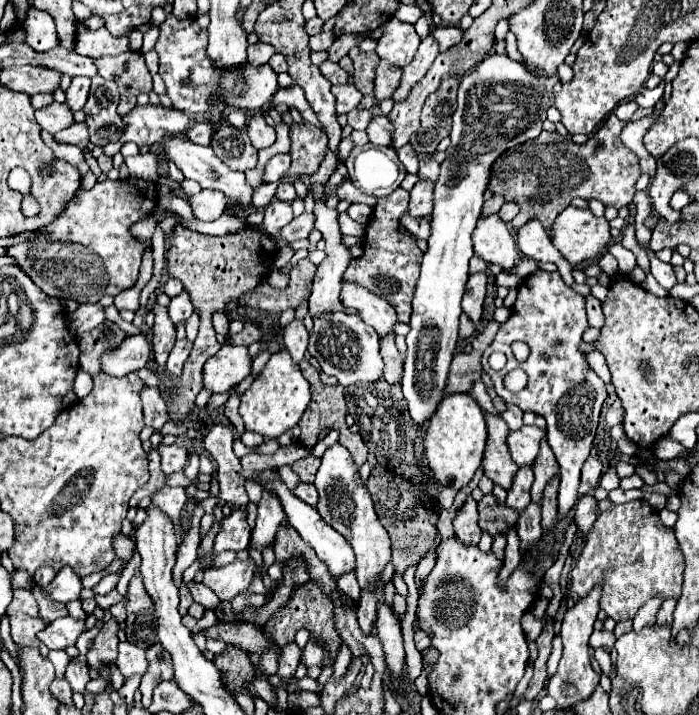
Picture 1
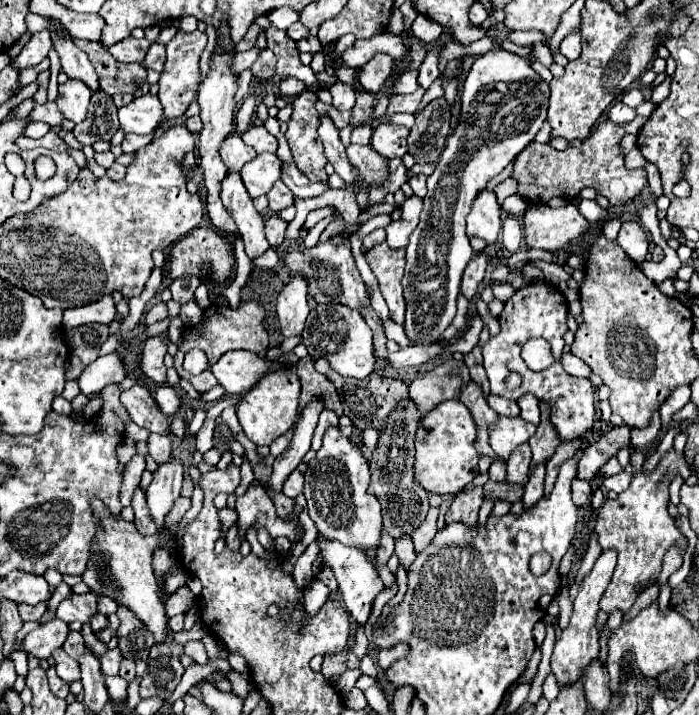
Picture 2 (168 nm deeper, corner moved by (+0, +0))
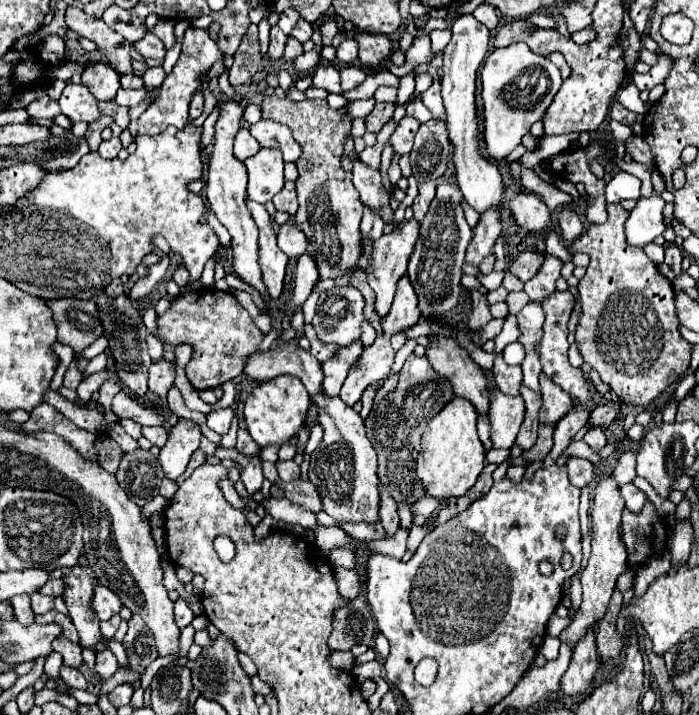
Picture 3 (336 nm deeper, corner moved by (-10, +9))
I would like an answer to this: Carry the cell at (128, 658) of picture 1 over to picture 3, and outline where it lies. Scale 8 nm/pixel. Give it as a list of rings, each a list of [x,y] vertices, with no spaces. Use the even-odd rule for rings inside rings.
[[[109,648],[97,652],[97,664],[95,664],[95,668],[97,668],[97,672],[99,672],[103,678],[111,678],[111,676],[117,672],[117,668],[119,668],[115,654],[113,654]]]

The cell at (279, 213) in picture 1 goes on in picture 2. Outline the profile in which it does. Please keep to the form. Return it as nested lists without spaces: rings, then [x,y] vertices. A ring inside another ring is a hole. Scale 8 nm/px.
[[[273,215],[271,219],[265,221],[267,241],[271,243],[271,247],[279,247],[285,241],[285,229],[287,229],[287,223],[281,221],[277,215]]]

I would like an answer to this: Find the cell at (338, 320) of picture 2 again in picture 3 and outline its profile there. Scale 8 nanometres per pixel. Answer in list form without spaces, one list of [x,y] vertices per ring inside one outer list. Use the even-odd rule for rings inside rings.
[[[339,286],[323,292],[317,302],[313,328],[321,342],[349,346],[361,340],[365,300],[353,286]]]

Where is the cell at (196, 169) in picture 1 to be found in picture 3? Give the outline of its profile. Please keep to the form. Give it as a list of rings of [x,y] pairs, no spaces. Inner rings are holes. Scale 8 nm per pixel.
[[[247,198],[247,208],[259,226],[259,266],[263,272],[263,284],[271,298],[277,298],[283,290],[287,254],[277,246],[277,232],[273,228],[273,218],[267,214],[265,206]]]

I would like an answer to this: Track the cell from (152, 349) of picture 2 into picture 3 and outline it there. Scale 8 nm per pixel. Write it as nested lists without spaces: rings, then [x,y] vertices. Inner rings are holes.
[[[157,360],[149,366],[149,390],[157,396],[157,398],[165,398],[169,388],[173,386],[175,380],[175,362],[171,360]]]

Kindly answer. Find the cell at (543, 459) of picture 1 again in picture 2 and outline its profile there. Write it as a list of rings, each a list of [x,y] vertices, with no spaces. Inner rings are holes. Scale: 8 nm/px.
[[[541,401],[539,407],[541,407],[541,423],[537,425],[537,433],[529,439],[529,445],[533,451],[531,469],[535,469],[537,463],[541,463],[541,461],[551,459],[557,445],[561,443],[561,439],[557,437],[557,431],[553,429],[553,423],[549,421],[549,413],[551,413],[549,405],[545,405],[545,401]]]

